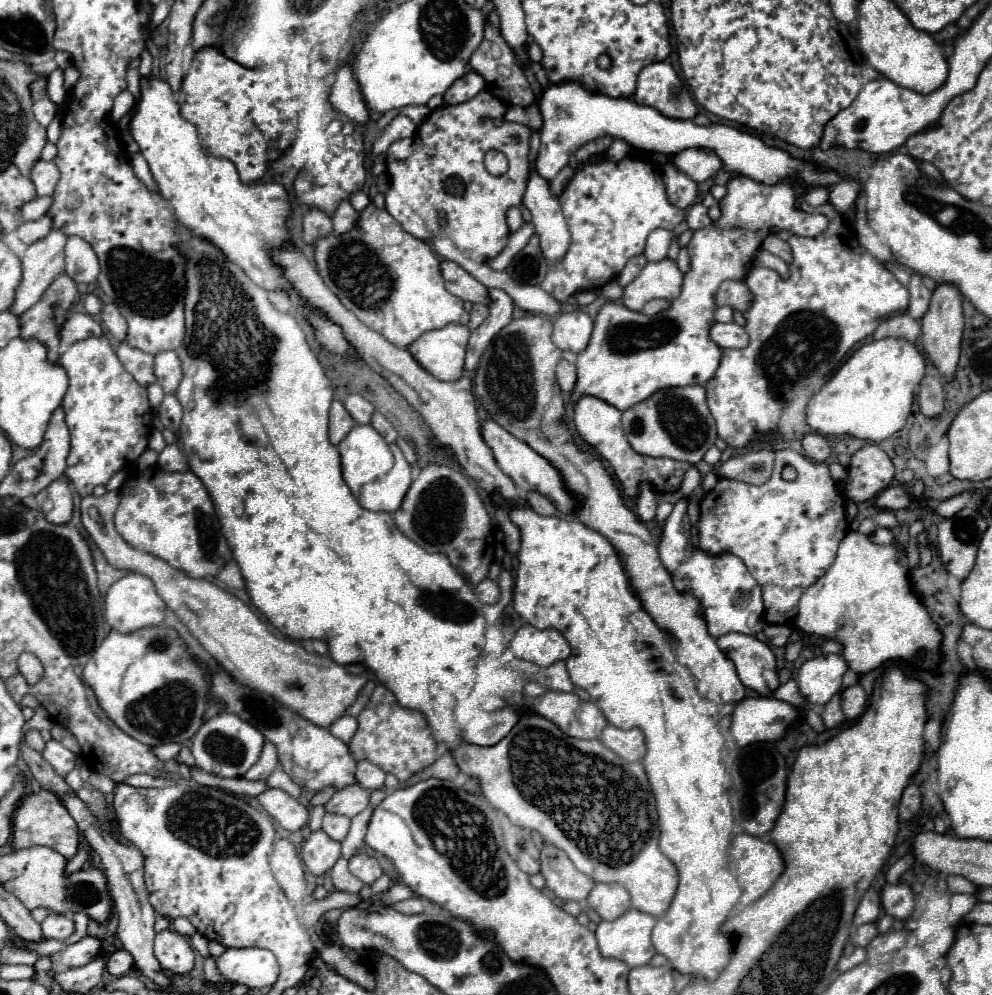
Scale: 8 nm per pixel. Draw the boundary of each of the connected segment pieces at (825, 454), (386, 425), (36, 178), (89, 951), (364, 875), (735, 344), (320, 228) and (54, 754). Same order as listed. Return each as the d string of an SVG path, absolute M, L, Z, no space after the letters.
M807 434L803 438L803 452L815 462L825 462L831 454L831 446L821 434Z
M375 412L375 414L373 414L371 426L373 426L387 442L395 442L395 440L397 440L397 430L391 426L391 422L389 422L381 412Z
M37 160L35 166L31 168L31 180L35 184L37 196L51 196L59 182L59 170L53 162Z
M85 936L81 938L79 942L67 946L63 952L61 952L61 966L65 968L75 968L75 966L85 966L89 964L103 948L103 942L95 936Z
M357 854L349 860L349 872L353 876L357 876L363 884L373 884L383 872L381 872L381 866L379 862L373 858L373 856L367 856L367 854Z
M715 322L715 324L711 324L709 338L721 348L745 348L747 342L749 342L743 326L735 324L735 322L727 322L727 324Z
M309 208L305 218L303 218L303 240L305 244L315 244L315 240L329 236L333 230L331 226L331 218L317 210L317 208Z
M49 740L45 744L45 750L41 752L43 758L55 768L55 772L59 776L67 776L75 766L77 766L77 754L71 752L69 748L65 748L61 742L57 740Z

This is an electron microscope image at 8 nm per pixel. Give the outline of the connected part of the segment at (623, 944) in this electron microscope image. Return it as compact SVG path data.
M627 910L617 920L599 922L595 936L601 954L605 958L621 960L629 968L649 964L655 954L651 944L651 930L655 922L657 918L639 910Z

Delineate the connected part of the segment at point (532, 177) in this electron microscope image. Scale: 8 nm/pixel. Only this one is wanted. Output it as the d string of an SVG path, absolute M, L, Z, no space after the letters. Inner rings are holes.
M535 170L529 172L527 188L523 194L523 204L533 214L535 232L541 238L541 250L549 264L555 264L569 248L571 234L563 218L557 196L551 192L551 186Z

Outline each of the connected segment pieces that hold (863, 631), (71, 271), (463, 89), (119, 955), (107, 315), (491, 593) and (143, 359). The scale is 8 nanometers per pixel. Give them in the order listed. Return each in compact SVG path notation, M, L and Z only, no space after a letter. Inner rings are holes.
M883 528L883 540L877 544L870 536L861 532L849 530L847 536L841 540L839 550L829 570L811 584L801 600L799 600L799 614L795 618L795 628L799 628L805 634L831 638L839 644L843 644L843 658L847 660L849 668L855 674L865 674L877 666L881 666L887 660L907 660L911 666L919 670L931 670L939 664L939 644L941 644L941 632L933 624L929 612L919 602L919 598L913 592L909 570L899 562L903 559L903 550L899 548L892 532Z
M69 236L65 244L65 272L77 284L91 284L99 276L99 260L93 248L79 236Z
M469 72L463 78L455 80L455 84L451 84L451 88L447 88L447 92L443 94L443 102L445 104L463 104L463 102L475 98L483 88L485 88L485 80L477 72Z
M117 950L107 960L107 972L115 978L127 974L133 968L133 956L127 950Z
M105 304L103 306L103 312L101 312L101 318L103 318L103 324L105 328L109 330L109 334L117 340L125 340L125 334L127 334L127 322L123 320L119 308L115 304Z
M485 578L483 582L479 582L475 586L475 594L483 604L497 604L499 596L501 596L499 584L495 580L489 580L489 578Z
M121 342L117 346L117 356L121 360L121 364L127 368L127 372L141 384L141 386L149 386L151 382L155 382L155 374L153 374L153 356L145 354L137 348L131 348L127 342Z

